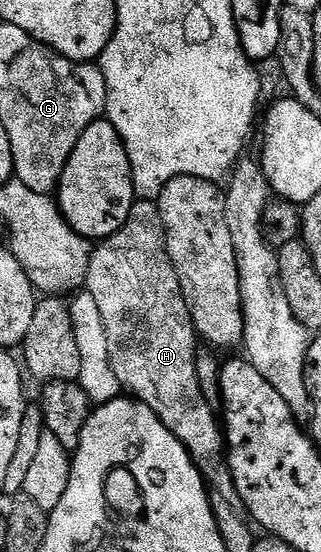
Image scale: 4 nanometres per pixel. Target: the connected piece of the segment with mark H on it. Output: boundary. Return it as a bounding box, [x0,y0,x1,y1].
[85,202,228,484]

